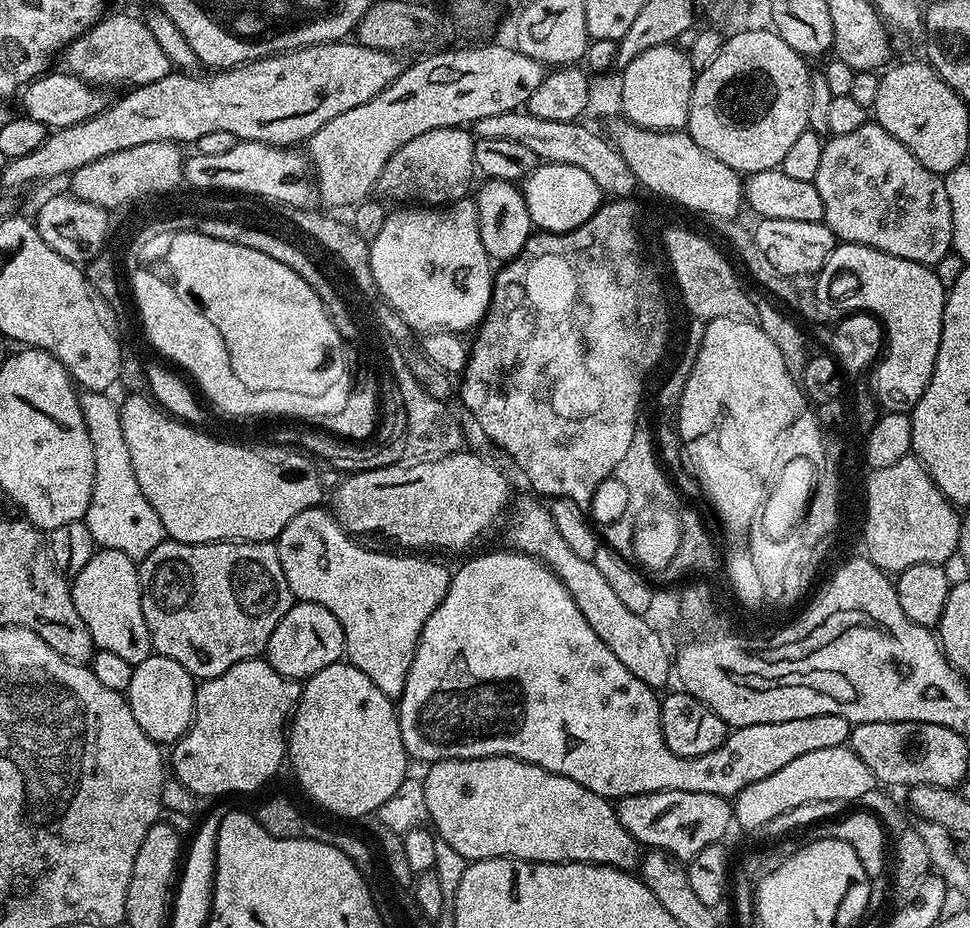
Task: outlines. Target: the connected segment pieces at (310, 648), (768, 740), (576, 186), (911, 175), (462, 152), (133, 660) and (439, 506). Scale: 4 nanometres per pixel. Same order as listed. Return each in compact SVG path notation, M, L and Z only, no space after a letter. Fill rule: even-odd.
M314 602L293 603L278 626L274 626L274 634L270 634L266 649L267 662L278 670L278 674L301 682L318 674L318 670L326 670L326 666L341 663L344 655L344 631L338 618L334 618L326 606Z
M503 550L504 552L488 552L485 556L476 556L468 560L457 572L451 573L446 590L446 598L426 618L426 626L422 626L420 641L416 647L414 658L410 662L410 670L406 674L406 686L398 698L398 715L402 742L413 761L435 762L437 760L473 760L487 756L509 756L522 762L530 762L534 766L542 766L542 770L550 770L554 774L562 774L566 778L574 778L586 790L603 796L605 800L617 801L630 794L650 794L662 790L690 790L693 794L718 794L734 798L746 786L754 782L762 782L762 778L770 778L770 774L782 770L782 766L794 762L801 754L810 754L810 750L830 750L830 746L845 746L849 743L853 725L838 714L818 714L814 718L794 718L794 722L770 722L758 726L746 726L729 731L728 737L718 746L718 750L710 750L710 754L701 756L679 756L666 746L662 738L660 725L660 700L657 693L646 682L634 678L618 658L614 658L614 650L594 634L590 622L582 618L582 610L574 602L570 590L562 586L562 582L541 561L525 552Z
M537 163L536 169L524 177L522 191L532 223L541 232L562 233L574 230L586 223L602 203L598 182L594 182L586 170L565 164Z
M869 122L858 126L851 134L825 139L822 163L814 183L822 198L823 223L835 234L837 241L870 246L879 252L929 266L941 262L952 252L952 215L943 175L926 170L926 166L922 166L922 162L918 162L918 158L882 125Z
M467 127L435 128L426 134L418 134L418 138L410 138L410 142L398 149L390 162L386 162L378 192L412 206L451 206L465 199L473 187L475 145L473 133Z
M100 548L90 562L82 566L80 573L71 577L70 583L74 607L82 617L82 622L86 622L86 630L90 630L90 638L94 638L99 651L118 654L118 658L134 666L153 655L150 630L142 614L137 561L118 550Z
M467 450L452 452L440 460L405 464L397 462L388 468L353 472L341 480L344 481L337 486L336 497L332 500L333 505L331 504L340 527L349 534L381 532L382 535L397 540L404 550L445 548L446 551L452 552L455 548L464 548L467 544L474 543L479 536L486 535L495 526L496 519L500 515L503 517L509 507L507 478L490 461L483 460Z

